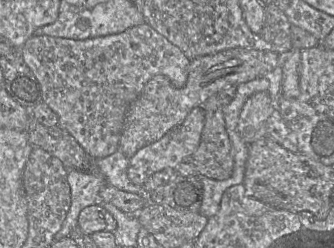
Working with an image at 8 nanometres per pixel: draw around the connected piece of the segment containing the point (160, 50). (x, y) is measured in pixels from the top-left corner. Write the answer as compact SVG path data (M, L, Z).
M146 22L118 34L86 40L34 35L19 50L40 84L42 101L57 114L58 127L66 130L92 159L107 157L118 150L127 108L151 78L163 75L173 87L180 89L187 82L190 65L177 46Z

